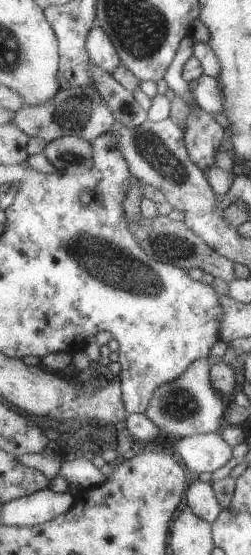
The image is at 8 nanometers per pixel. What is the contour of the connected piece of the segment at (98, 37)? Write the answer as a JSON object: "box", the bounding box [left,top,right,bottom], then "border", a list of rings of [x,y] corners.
{"box":[88,25,123,73],"border":[[[96,25],[90,32],[88,49],[91,59],[110,73],[116,73],[123,65],[122,56],[118,53],[113,37],[110,37],[110,33],[100,25]]]}

